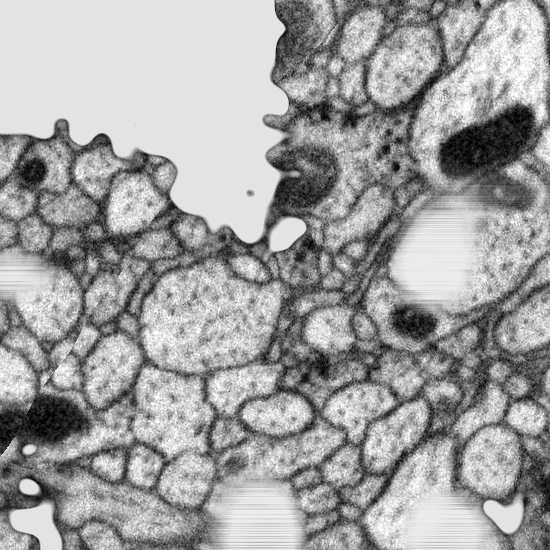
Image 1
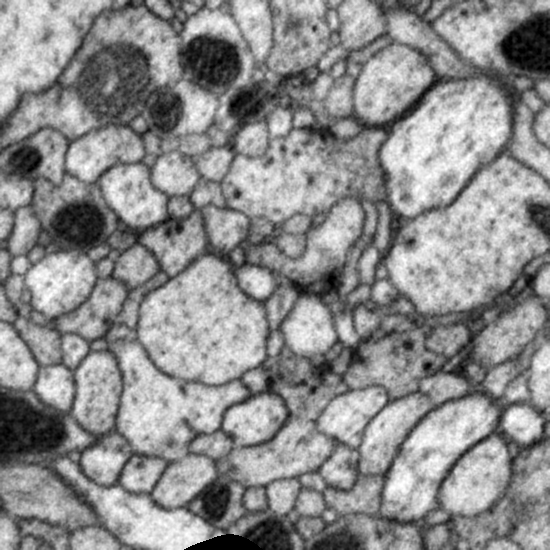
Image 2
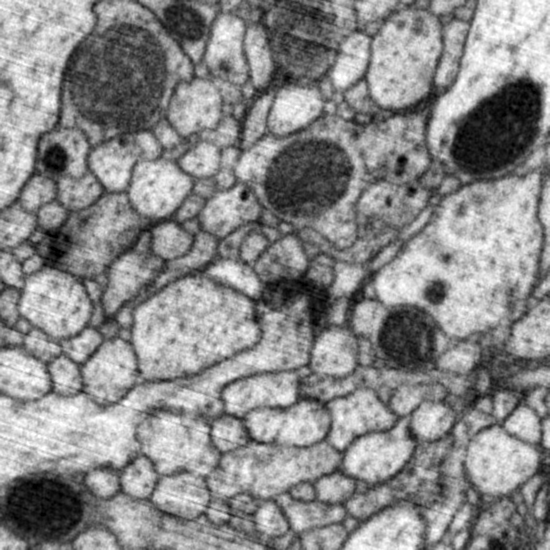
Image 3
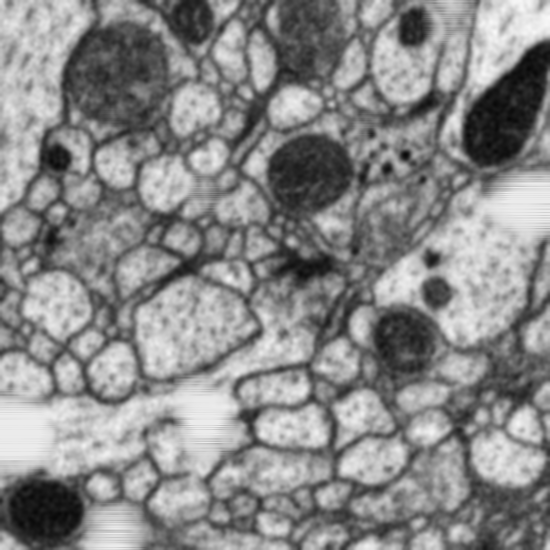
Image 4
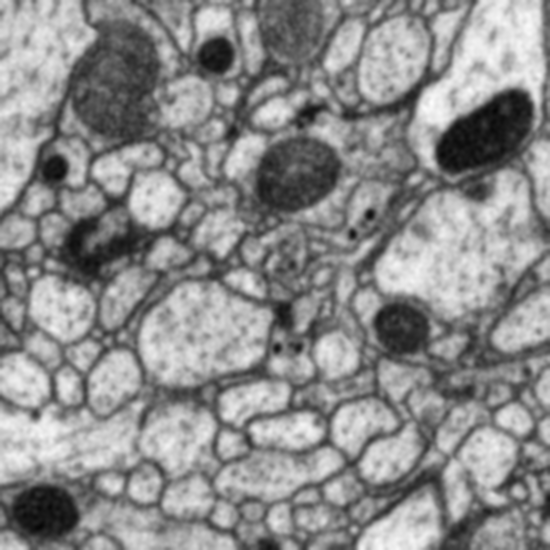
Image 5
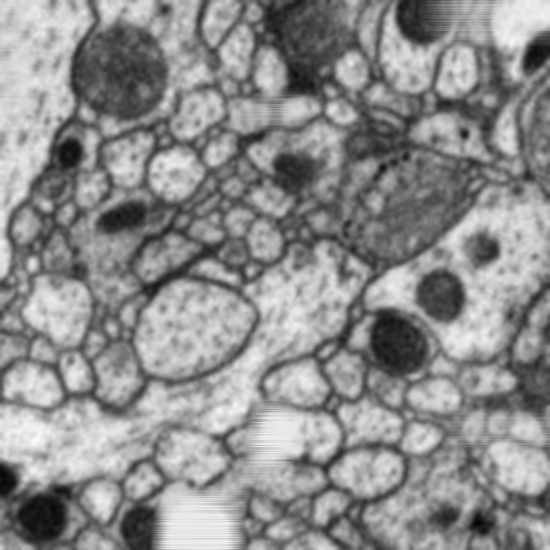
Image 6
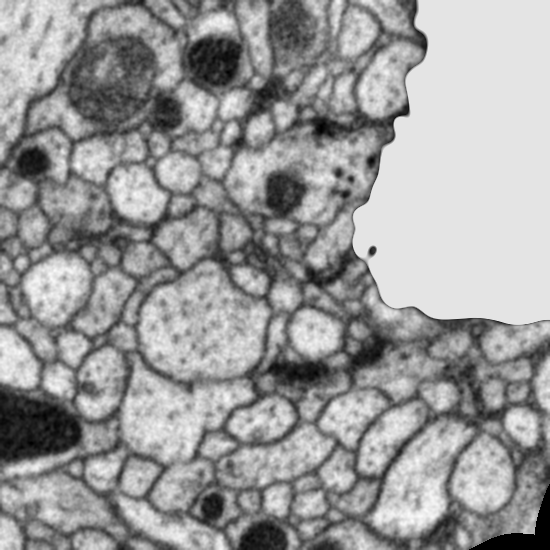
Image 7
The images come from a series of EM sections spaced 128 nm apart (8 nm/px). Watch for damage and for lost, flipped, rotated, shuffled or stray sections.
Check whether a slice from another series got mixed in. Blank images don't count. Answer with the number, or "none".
none

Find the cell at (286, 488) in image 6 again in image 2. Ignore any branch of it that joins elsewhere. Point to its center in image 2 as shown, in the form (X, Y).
(298, 448)

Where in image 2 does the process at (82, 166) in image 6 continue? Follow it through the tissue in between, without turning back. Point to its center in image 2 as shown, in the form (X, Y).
(42, 155)

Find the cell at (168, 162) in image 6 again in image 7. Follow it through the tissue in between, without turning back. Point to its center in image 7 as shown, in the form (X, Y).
(136, 198)

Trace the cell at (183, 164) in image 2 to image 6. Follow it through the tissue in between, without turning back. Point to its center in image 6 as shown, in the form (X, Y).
(219, 149)

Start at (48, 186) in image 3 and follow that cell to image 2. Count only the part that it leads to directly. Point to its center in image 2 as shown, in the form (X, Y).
(3, 190)

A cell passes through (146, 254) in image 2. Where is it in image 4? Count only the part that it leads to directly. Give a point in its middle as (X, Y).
(183, 238)

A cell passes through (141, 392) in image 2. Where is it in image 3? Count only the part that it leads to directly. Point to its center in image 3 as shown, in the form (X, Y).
(176, 443)

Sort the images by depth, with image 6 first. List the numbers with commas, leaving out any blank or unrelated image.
6, 4, 3, 5, 1, 7, 2

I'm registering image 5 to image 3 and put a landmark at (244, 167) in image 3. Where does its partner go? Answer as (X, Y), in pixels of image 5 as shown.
(237, 160)

